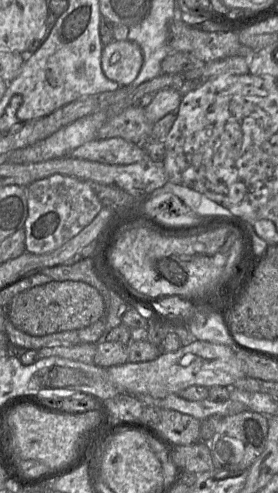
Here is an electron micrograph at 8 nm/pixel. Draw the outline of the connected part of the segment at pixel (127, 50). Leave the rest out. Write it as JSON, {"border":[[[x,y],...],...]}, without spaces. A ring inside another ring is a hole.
{"border":[[[129,39],[114,40],[103,47],[101,68],[104,75],[121,87],[127,87],[138,76],[143,66],[140,46]]]}

